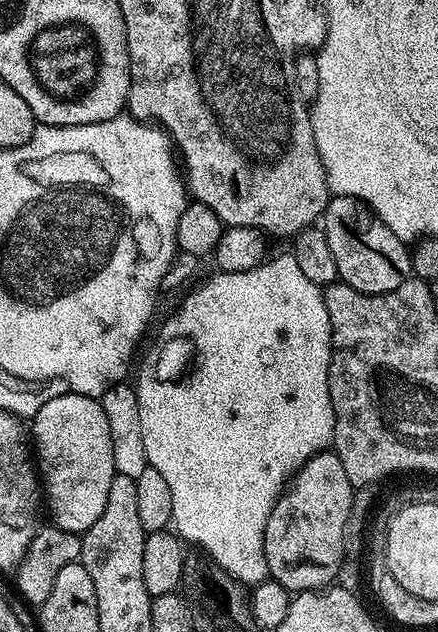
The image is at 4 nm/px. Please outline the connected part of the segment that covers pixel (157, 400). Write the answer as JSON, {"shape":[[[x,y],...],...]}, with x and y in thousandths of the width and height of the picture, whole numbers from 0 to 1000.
{"shape":[[[664,400],[639,402],[632,408],[610,411],[562,430],[532,434],[495,432],[495,440],[477,443],[468,453],[429,465],[413,481],[411,491],[393,497],[393,505],[365,522],[365,535],[374,543],[358,554],[347,554],[329,566],[320,579],[320,604],[311,611],[315,627],[315,658],[324,658],[324,703],[333,703],[338,736],[361,741],[379,766],[388,766],[388,785],[397,785],[397,810],[393,832],[400,843],[422,859],[459,864],[463,875],[491,894],[537,915],[559,929],[587,927],[614,913],[607,880],[603,878],[603,837],[616,810],[648,780],[653,764],[699,728],[715,718],[731,717],[758,706],[763,690],[763,639],[749,619],[749,590],[758,568],[758,514],[744,494],[740,459],[705,443],[689,424],[680,424],[680,411]]]}

